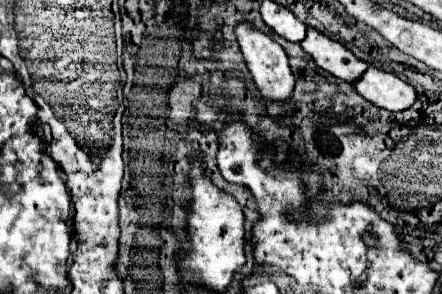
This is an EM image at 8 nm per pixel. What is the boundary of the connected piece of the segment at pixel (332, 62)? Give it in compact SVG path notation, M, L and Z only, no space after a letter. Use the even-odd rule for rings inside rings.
M308 28L306 38L300 42L300 46L314 58L320 68L346 82L356 82L368 68L366 62L358 60L340 42L324 36L322 32L316 32L314 28Z

